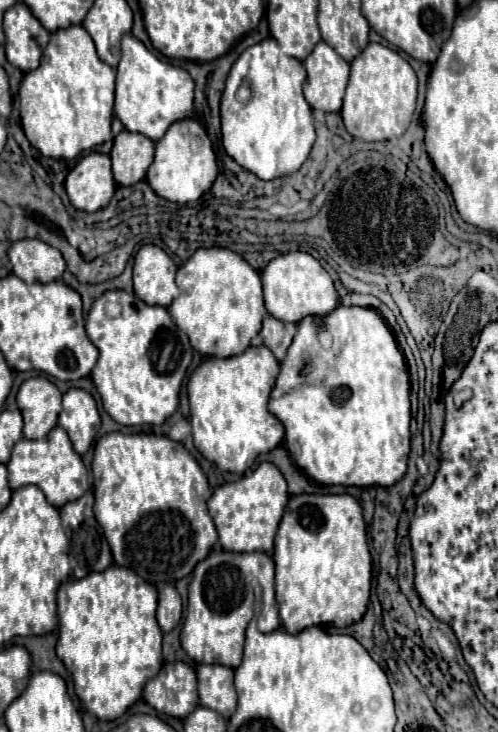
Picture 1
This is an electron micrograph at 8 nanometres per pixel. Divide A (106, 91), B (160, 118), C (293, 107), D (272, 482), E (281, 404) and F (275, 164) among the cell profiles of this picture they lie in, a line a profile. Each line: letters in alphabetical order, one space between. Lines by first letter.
A
B
C F
D
E

